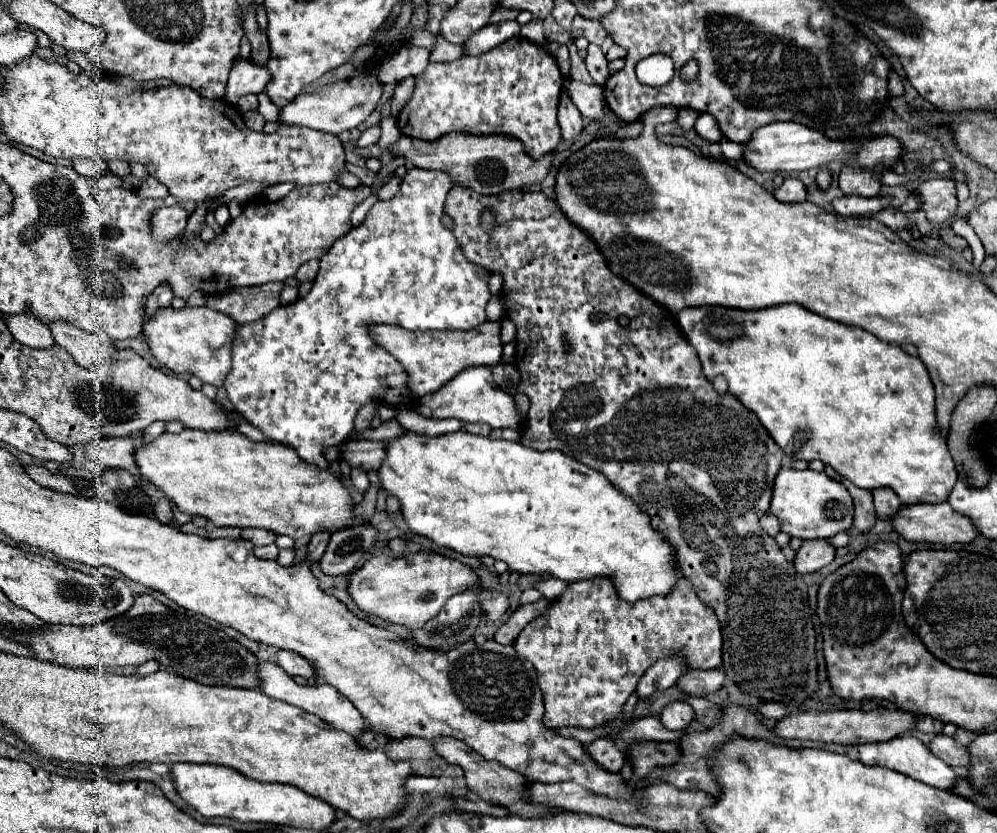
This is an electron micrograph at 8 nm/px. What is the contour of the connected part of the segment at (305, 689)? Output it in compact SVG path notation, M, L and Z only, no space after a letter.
M262 661L262 665L260 665L260 679L262 679L262 687L260 687L262 693L266 693L272 699L280 699L280 701L286 701L290 705L302 707L304 711L310 711L312 715L318 715L320 719L330 723L334 729L342 729L354 737L368 731L368 725L366 725L364 717L358 713L358 709L346 697L342 697L332 685L326 685L326 683L322 683L322 685L298 685L280 665L268 663L268 661Z

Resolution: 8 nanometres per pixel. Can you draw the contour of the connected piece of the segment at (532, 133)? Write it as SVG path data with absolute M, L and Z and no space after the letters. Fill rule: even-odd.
M514 37L490 49L490 53L482 53L478 57L464 55L462 59L450 63L430 63L422 71L422 75L416 77L414 95L398 115L398 127L404 135L414 139L424 139L424 141L434 141L454 131L464 131L472 135L500 133L522 141L526 155L540 159L542 155L552 153L562 139L556 121L562 85L564 85L564 77L554 57L548 51L544 51L540 45L530 43L524 37Z

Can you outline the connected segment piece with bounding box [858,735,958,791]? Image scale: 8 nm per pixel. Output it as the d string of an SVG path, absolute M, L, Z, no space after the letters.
M900 735L894 737L890 741L884 743L866 743L866 745L858 745L858 753L860 753L860 761L864 765L880 765L880 767L888 767L892 771L898 771L902 775L908 775L916 781L922 781L930 787L936 789L944 789L944 791L952 791L956 787L958 775L954 773L954 769L950 765L946 765L942 759L934 757L934 753L930 753L930 749L916 737L912 735Z

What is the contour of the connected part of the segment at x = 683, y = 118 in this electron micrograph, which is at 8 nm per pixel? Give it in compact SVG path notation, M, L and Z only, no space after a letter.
M680 109L680 115L678 115L678 123L682 129L692 129L694 127L694 121L696 121L698 113L694 109Z

